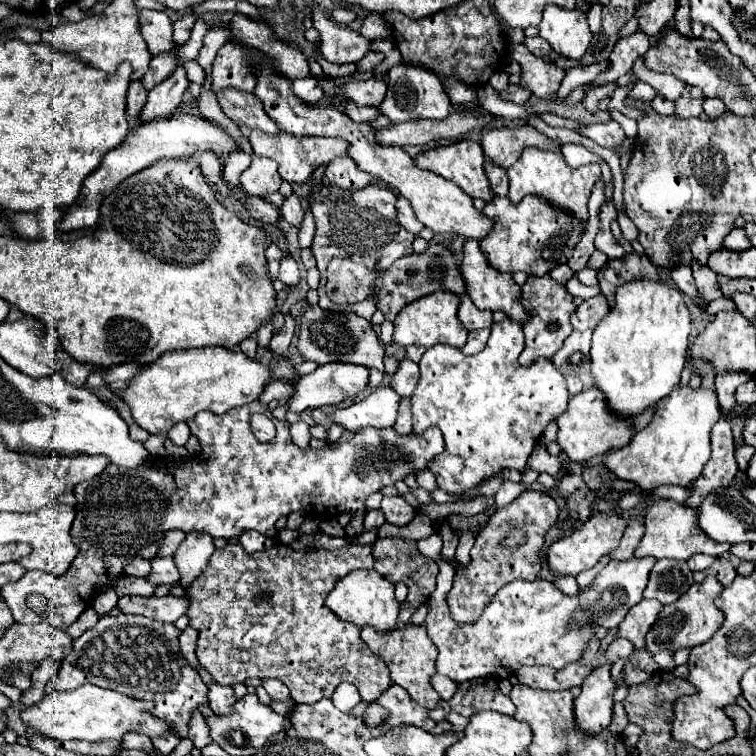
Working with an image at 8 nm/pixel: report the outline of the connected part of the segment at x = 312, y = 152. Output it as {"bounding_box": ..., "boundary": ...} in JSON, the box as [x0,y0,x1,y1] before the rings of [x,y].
{"bounding_box":[250,130,348,184],"boundary":[[[252,130],[250,134],[250,144],[256,156],[266,156],[278,162],[278,174],[290,182],[290,184],[304,184],[308,178],[314,174],[318,166],[326,166],[338,152],[346,152],[348,144],[344,140],[336,138],[320,138],[320,136],[294,136],[286,132],[278,132],[276,136],[270,136],[260,130]]]}

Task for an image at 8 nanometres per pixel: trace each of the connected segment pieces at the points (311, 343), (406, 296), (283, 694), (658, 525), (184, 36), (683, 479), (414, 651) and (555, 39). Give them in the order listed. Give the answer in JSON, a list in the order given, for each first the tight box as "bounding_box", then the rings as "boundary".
[{"bounding_box":[296,306,384,372],"boundary":[[[310,306],[302,316],[300,316],[300,332],[298,332],[298,342],[296,342],[298,352],[314,360],[318,364],[324,362],[350,362],[350,364],[360,364],[366,368],[376,368],[384,372],[382,356],[384,348],[372,330],[370,322],[356,316],[356,314],[340,314],[340,312],[328,312],[322,310],[320,306]]]},{"bounding_box":[326,242,466,322],"boundary":[[[430,242],[426,252],[422,254],[410,254],[400,260],[396,260],[386,272],[372,272],[366,270],[366,266],[356,264],[348,258],[332,258],[328,264],[328,282],[326,282],[326,294],[334,304],[346,304],[346,302],[362,302],[370,296],[376,298],[376,308],[384,314],[384,320],[394,322],[396,314],[412,304],[414,300],[428,296],[430,292],[452,292],[452,294],[464,294],[466,282],[458,268],[458,258],[438,242]]]},{"bounding_box":[262,678,290,702],"boundary":[[[268,678],[268,680],[264,680],[264,682],[262,682],[262,686],[266,688],[266,692],[270,694],[270,698],[272,698],[274,702],[286,702],[286,700],[290,698],[290,692],[288,692],[288,688],[286,688],[282,682],[274,680],[274,678]]]},{"bounding_box":[634,500,730,560],"boundary":[[[654,500],[646,512],[642,514],[642,522],[644,522],[644,536],[634,552],[636,558],[642,556],[656,556],[660,558],[672,558],[672,560],[688,560],[690,556],[702,552],[702,554],[710,554],[710,556],[724,556],[730,546],[728,544],[720,544],[714,542],[712,538],[704,536],[704,532],[700,532],[698,524],[696,524],[696,508],[688,508],[684,504],[678,504],[674,500]]]},{"bounding_box":[174,12,196,44],"boundary":[[[186,12],[182,18],[178,18],[174,22],[174,40],[176,40],[176,44],[186,44],[188,42],[194,22],[196,22],[196,16],[192,12]]]},{"bounding_box":[604,384,722,492],"boundary":[[[690,384],[678,386],[664,400],[660,400],[660,404],[654,410],[652,422],[644,430],[634,434],[634,438],[630,440],[628,446],[624,446],[616,452],[608,452],[608,456],[604,458],[604,464],[620,480],[630,480],[630,482],[638,484],[644,492],[652,492],[660,484],[688,486],[688,484],[692,484],[692,480],[696,480],[696,476],[700,476],[704,464],[710,460],[710,430],[720,416],[722,416],[722,412],[720,412],[718,396],[712,388],[702,388],[702,386],[692,388]]]},{"bounding_box":[360,624,438,708],"boundary":[[[406,624],[402,628],[390,630],[390,632],[376,632],[376,628],[372,626],[364,626],[360,632],[362,640],[368,644],[368,648],[372,648],[376,654],[380,654],[390,670],[390,678],[394,684],[402,686],[404,690],[408,690],[408,694],[412,694],[412,698],[422,704],[424,708],[436,708],[438,706],[438,692],[432,688],[430,678],[436,674],[434,662],[436,662],[436,646],[432,644],[430,636],[426,634],[424,624]]]},{"bounding_box":[538,6,592,60],"boundary":[[[548,6],[538,26],[540,36],[550,42],[556,54],[580,60],[592,42],[586,16],[578,10],[564,10]]]}]

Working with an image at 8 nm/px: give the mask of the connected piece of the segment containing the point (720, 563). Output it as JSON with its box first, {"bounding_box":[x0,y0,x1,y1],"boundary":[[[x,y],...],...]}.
{"bounding_box":[694,558,736,586],"boundary":[[[718,558],[710,568],[702,570],[702,572],[694,572],[694,582],[702,582],[706,576],[716,576],[720,580],[722,586],[730,586],[732,580],[736,578],[736,570],[734,566],[730,564],[730,560],[724,560],[724,558]]]}

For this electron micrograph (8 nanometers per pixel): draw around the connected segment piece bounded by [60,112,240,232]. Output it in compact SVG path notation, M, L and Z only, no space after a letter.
M172 114L166 118L152 118L152 120L140 120L140 124L136 124L130 134L124 138L124 142L120 146L116 146L114 150L108 152L108 156L104 156L104 160L100 162L100 166L96 168L96 172L92 172L80 190L78 200L68 208L64 222L62 222L62 230L76 230L76 228L88 228L94 226L98 220L98 208L100 202L104 200L104 196L108 196L122 180L126 180L128 176L150 168L152 164L156 164L158 160L180 160L180 158L190 158L196 152L206 152L212 150L214 154L220 154L224 160L234 152L240 150L240 146L236 144L236 140L232 140L232 136L212 124L208 118L204 116L194 116L194 114Z

